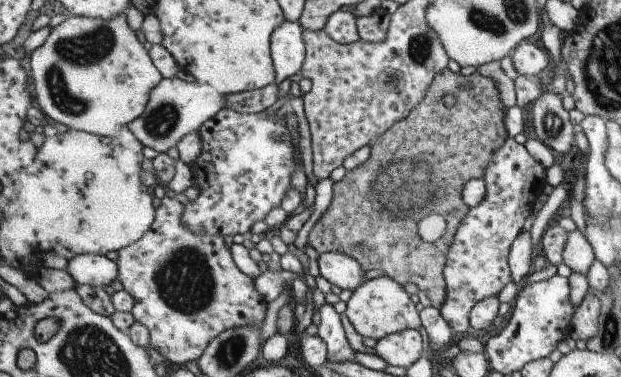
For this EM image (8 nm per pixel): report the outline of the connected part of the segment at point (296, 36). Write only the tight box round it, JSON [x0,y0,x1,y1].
[270,22,306,86]

